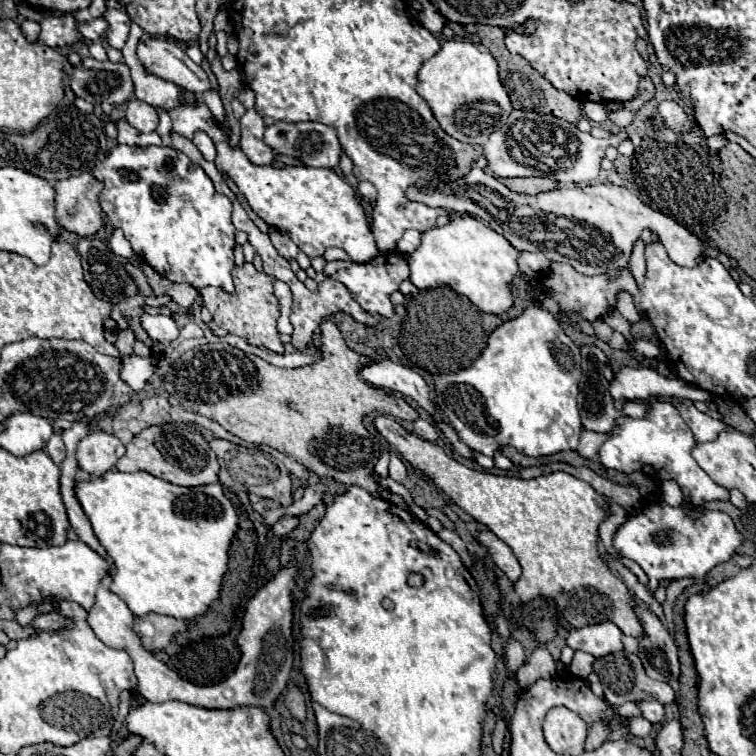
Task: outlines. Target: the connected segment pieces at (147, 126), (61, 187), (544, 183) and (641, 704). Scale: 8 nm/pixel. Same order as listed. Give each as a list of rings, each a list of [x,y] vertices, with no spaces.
[[[139,99],[129,101],[127,111],[125,111],[125,121],[135,127],[141,133],[151,133],[157,127],[157,113],[149,103],[143,103]]]
[[[91,173],[67,177],[55,185],[55,221],[59,227],[81,237],[95,235],[103,225],[103,211],[97,197],[103,189]]]
[[[517,177],[499,179],[505,187],[509,187],[511,191],[517,193],[541,193],[541,191],[551,191],[557,187],[555,181],[551,181],[548,177]]]
[[[647,699],[637,701],[637,707],[639,707],[641,715],[643,715],[647,721],[651,721],[651,723],[663,723],[663,721],[665,721],[665,709],[663,709],[663,705],[661,705],[659,701],[655,701],[655,699],[651,699],[651,701],[647,701]]]

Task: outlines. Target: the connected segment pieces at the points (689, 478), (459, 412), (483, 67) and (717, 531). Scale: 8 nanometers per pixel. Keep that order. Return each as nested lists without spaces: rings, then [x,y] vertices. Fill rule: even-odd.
[[[651,401],[649,411],[641,419],[633,419],[627,415],[621,415],[615,421],[615,427],[609,431],[607,441],[599,449],[599,459],[607,469],[617,469],[623,473],[643,471],[651,477],[665,477],[669,475],[675,479],[685,495],[685,501],[693,505],[693,509],[699,513],[703,509],[705,501],[729,501],[729,491],[721,485],[713,483],[709,475],[695,463],[691,457],[691,449],[696,445],[689,427],[681,419],[679,411],[669,401]]]
[[[533,305],[519,317],[501,323],[471,367],[439,375],[435,403],[447,415],[459,439],[489,457],[499,445],[511,445],[529,457],[577,449],[583,431],[577,409],[579,363],[579,347],[565,335],[559,321]],[[495,439],[499,445],[495,445]]]
[[[445,41],[437,55],[433,55],[419,71],[419,81],[415,91],[425,99],[429,109],[433,111],[435,119],[439,121],[441,129],[455,137],[457,141],[469,143],[469,145],[485,145],[487,137],[493,131],[499,131],[505,123],[509,113],[513,111],[507,91],[503,89],[497,73],[497,61],[491,57],[491,53],[479,45],[473,45],[471,41]]]
[[[663,499],[651,501],[641,511],[631,513],[629,519],[613,535],[613,547],[615,547],[615,551],[621,557],[627,557],[627,559],[639,563],[641,569],[647,573],[647,577],[649,577],[647,587],[649,587],[651,595],[657,591],[657,585],[663,579],[671,581],[671,579],[703,577],[703,575],[707,575],[713,567],[729,561],[735,555],[737,547],[741,547],[741,543],[743,543],[743,535],[735,529],[735,523],[725,513],[721,513],[721,511],[703,511],[701,515],[693,515],[691,509],[687,511],[685,505],[671,507]]]

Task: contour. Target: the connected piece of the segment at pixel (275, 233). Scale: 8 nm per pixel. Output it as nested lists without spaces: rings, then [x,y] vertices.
[[[269,229],[269,237],[273,247],[279,251],[281,257],[285,259],[295,259],[297,257],[297,245],[291,241],[291,237],[287,237],[287,233],[279,231],[279,229]]]

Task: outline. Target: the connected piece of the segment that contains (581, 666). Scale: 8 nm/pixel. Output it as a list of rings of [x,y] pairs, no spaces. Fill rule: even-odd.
[[[574,652],[571,665],[571,673],[579,679],[585,679],[589,673],[591,673],[591,663],[594,663],[595,657],[589,653],[585,652]]]

